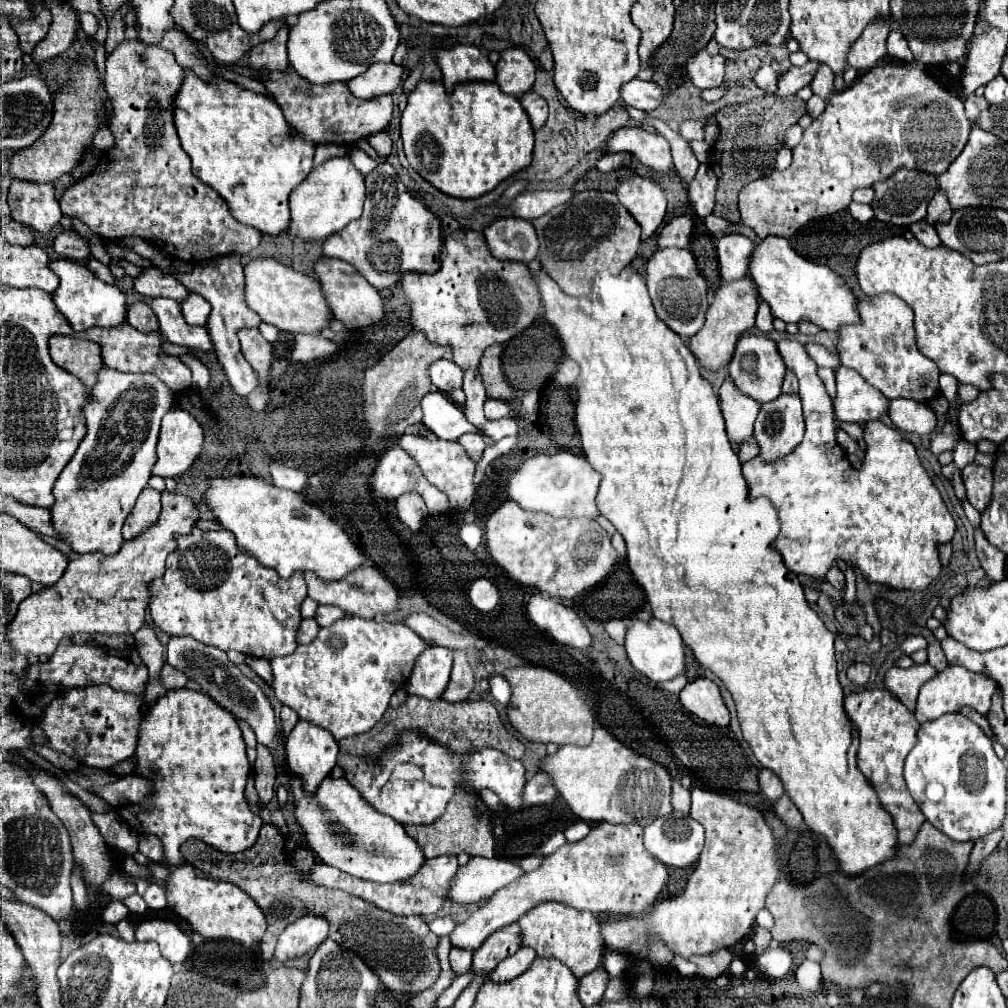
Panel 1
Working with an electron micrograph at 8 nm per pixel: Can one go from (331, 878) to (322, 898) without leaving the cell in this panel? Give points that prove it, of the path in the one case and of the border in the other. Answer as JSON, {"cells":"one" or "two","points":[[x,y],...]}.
{"cells":"two","points":[[317,859],[310,866],[309,870],[302,870],[299,873],[301,879],[307,885],[339,890],[352,896],[360,897],[379,909],[402,916]]}

